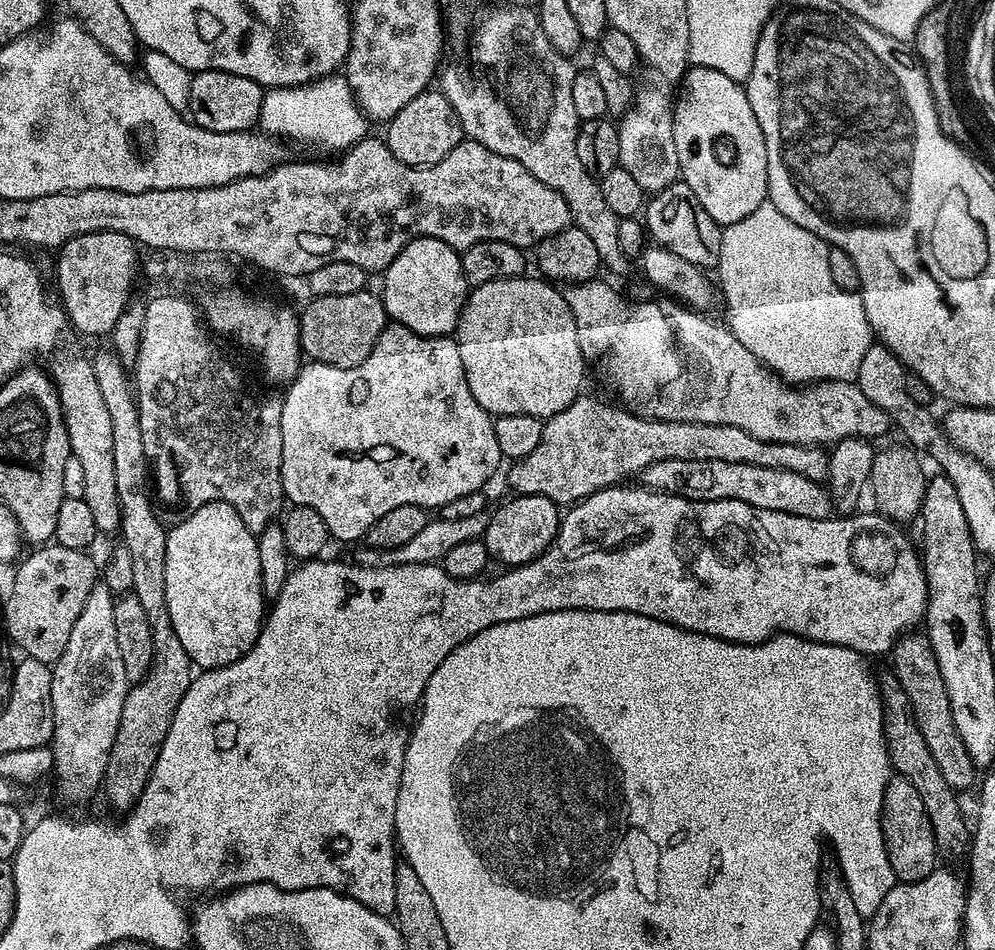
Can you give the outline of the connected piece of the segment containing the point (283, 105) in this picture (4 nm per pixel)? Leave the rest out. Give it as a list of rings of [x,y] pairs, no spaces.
[[[333,74],[293,88],[267,89],[259,127],[281,141],[297,140],[300,144],[317,144],[320,148],[347,150],[369,135],[370,121],[357,106],[347,80],[343,75]]]

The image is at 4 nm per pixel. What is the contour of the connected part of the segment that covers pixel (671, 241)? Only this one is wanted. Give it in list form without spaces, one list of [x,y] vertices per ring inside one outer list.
[[[677,182],[655,193],[647,201],[642,213],[642,223],[653,245],[670,250],[670,254],[679,254],[682,258],[686,258],[686,262],[690,262],[702,270],[715,269],[719,265],[722,250],[721,225],[716,224],[714,218],[710,218],[710,214],[706,214],[706,210],[702,210],[702,202],[698,202],[698,198],[694,198],[694,190],[690,190],[690,186]]]

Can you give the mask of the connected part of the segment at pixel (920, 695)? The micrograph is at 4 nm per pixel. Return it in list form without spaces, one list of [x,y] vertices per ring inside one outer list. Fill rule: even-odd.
[[[916,630],[897,640],[890,653],[894,678],[902,686],[908,699],[908,709],[912,711],[914,722],[930,750],[934,762],[938,762],[938,770],[946,782],[957,790],[968,788],[977,783],[978,769],[976,763],[966,752],[962,742],[962,734],[958,734],[958,726],[954,726],[954,710],[950,710],[950,694],[946,694],[946,682],[942,682],[942,670],[938,670],[938,658],[934,658],[934,650],[930,646],[927,635]]]

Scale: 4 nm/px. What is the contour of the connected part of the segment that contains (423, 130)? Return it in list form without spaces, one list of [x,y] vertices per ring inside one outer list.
[[[439,90],[423,92],[418,94],[418,98],[406,102],[406,106],[402,106],[402,110],[398,110],[398,114],[387,121],[386,128],[386,143],[394,158],[415,168],[446,158],[446,154],[450,154],[450,150],[454,150],[454,146],[465,139],[464,127],[460,124],[454,106]]]

